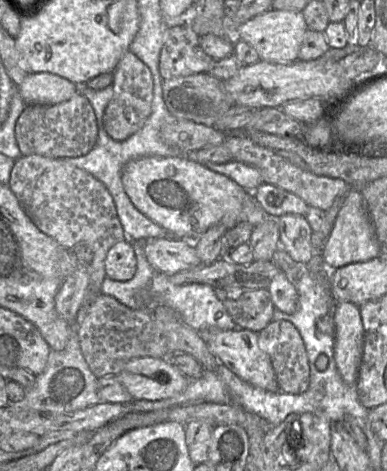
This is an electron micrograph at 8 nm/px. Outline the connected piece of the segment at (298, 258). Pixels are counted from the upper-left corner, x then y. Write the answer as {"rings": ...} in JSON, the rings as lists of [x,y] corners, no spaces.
{"rings":[[[286,214],[277,218],[279,245],[296,262],[308,263],[314,255],[312,229],[303,215]]]}

